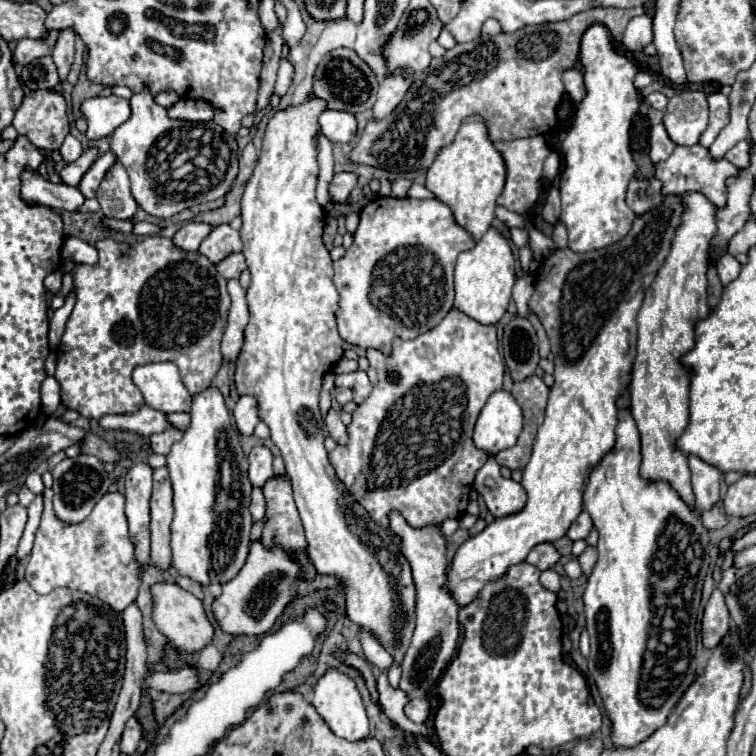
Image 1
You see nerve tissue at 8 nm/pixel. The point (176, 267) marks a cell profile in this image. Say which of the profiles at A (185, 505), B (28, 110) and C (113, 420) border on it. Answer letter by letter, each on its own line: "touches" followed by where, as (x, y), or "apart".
A: touches (202, 390)
B: apart
C: touches (122, 413)

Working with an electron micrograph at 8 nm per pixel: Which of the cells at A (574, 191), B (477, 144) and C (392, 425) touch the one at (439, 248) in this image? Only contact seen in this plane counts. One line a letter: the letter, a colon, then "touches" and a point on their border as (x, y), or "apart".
A: apart
B: touches (455, 219)
C: touches (406, 338)

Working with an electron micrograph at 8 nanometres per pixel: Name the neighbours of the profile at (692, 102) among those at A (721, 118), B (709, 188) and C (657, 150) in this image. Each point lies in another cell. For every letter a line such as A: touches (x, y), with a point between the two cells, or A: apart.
A: touches (707, 117)
B: touches (687, 145)
C: touches (668, 134)

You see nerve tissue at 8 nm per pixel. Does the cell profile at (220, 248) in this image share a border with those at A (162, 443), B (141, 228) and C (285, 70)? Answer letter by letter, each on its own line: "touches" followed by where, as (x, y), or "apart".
A: apart
B: apart
C: apart

